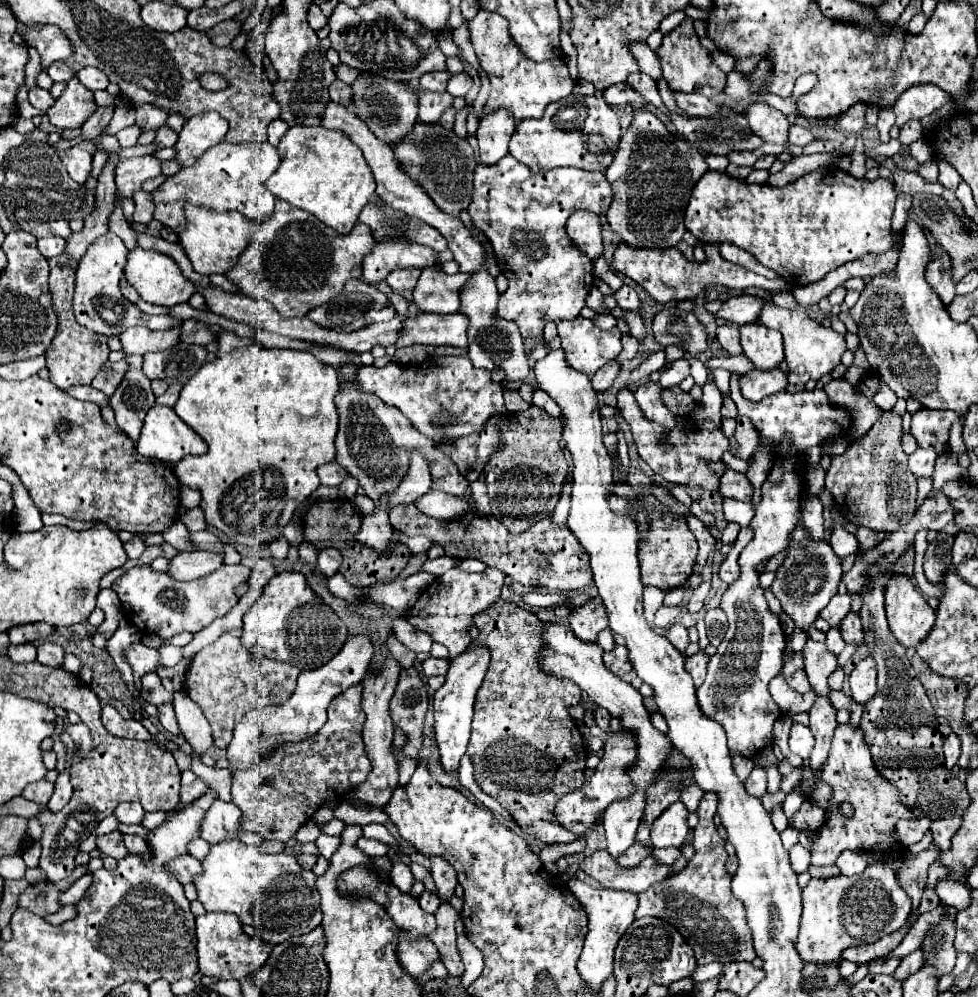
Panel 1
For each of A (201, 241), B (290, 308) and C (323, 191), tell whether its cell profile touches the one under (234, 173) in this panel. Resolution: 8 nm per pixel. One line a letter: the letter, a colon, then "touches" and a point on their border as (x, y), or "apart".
A: touches (212, 210)
B: touches (271, 212)
C: touches (272, 174)

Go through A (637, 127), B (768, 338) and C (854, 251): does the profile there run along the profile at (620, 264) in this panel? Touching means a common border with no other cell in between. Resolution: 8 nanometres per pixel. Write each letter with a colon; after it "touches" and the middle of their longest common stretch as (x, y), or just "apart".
A: touches (646, 248)
B: apart
C: touches (785, 280)

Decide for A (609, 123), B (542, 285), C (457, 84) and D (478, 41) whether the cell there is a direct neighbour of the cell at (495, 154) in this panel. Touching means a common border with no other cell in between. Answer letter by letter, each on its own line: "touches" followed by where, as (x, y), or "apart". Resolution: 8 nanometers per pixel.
A: touches (510, 138)
B: touches (495, 162)
C: apart
D: touches (500, 110)

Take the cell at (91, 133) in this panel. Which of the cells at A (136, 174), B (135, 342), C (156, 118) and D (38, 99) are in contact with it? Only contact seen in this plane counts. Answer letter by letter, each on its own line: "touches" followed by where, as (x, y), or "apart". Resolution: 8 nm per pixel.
A: apart
B: apart
C: apart
D: apart

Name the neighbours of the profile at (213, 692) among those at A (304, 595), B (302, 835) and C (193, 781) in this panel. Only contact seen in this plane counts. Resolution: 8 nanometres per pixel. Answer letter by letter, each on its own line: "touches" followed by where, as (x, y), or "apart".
A: touches (264, 657)
B: apart
C: apart

